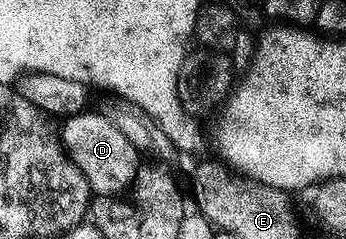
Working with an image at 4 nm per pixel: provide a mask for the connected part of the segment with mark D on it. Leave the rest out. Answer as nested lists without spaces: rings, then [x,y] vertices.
[[[85,112],[63,119],[58,138],[69,162],[77,166],[88,181],[93,195],[120,194],[136,178],[138,147],[123,135],[115,121],[100,114]]]

